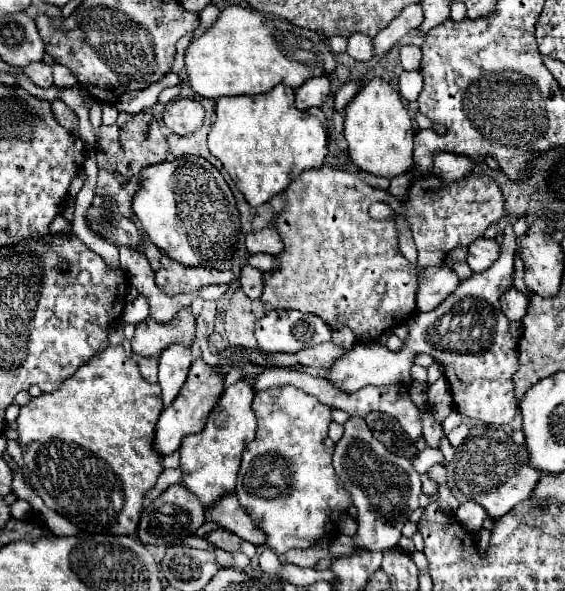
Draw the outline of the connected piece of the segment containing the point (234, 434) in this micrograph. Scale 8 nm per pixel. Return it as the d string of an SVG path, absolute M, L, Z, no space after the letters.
M245 379L235 385L229 385L223 391L219 403L213 407L207 419L207 427L201 433L187 435L181 443L181 449L179 449L179 467L183 473L181 483L193 495L197 495L197 499L205 509L209 509L213 503L217 503L221 495L233 491L235 487L241 453L245 445L253 441L253 435L255 435L255 415L251 411L253 395L255 395L253 385Z

